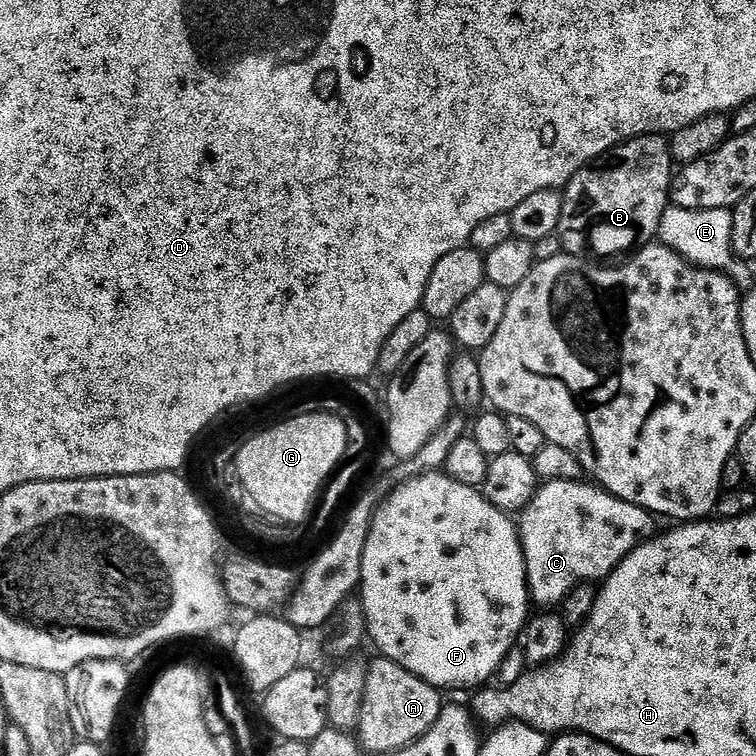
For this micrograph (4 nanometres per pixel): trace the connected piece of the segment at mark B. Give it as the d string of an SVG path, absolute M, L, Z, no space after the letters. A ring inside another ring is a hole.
M663 135L637 136L636 139L615 149L610 159L604 163L576 172L563 189L564 210L558 235L563 240L565 253L584 254L587 253L584 252L587 248L593 248L600 256L616 256L619 252L631 253L657 239L662 214L666 214L670 207L670 197L674 192L674 161L669 141Z

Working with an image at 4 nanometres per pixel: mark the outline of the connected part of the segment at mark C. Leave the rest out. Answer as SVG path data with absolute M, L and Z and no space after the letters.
M550 480L541 483L536 496L518 516L518 531L523 542L526 572L528 574L528 595L533 605L542 604L543 609L563 605L572 591L585 582L603 582L612 569L646 540L657 535L657 517L637 504L619 500L599 486L584 484L577 480Z

